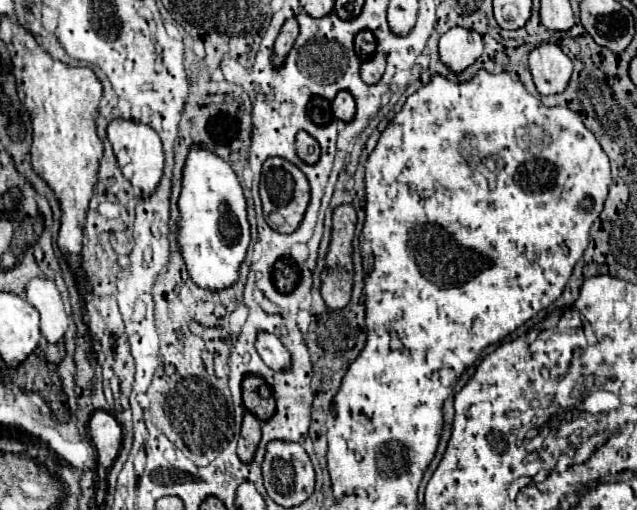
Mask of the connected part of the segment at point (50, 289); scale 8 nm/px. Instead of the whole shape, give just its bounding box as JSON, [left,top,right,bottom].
[25,279,69,343]

